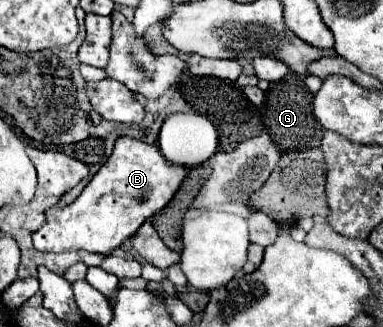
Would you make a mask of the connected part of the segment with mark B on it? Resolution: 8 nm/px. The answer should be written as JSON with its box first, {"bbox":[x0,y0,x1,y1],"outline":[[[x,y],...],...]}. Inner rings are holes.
{"bbox":[33,137,185,255],"outline":[[[119,137],[111,157],[93,175],[81,195],[65,207],[51,207],[45,211],[47,221],[33,233],[33,245],[37,251],[51,253],[89,251],[111,255],[111,251],[121,247],[125,239],[131,239],[149,217],[167,207],[185,175],[185,169],[169,165],[155,145]]]}

